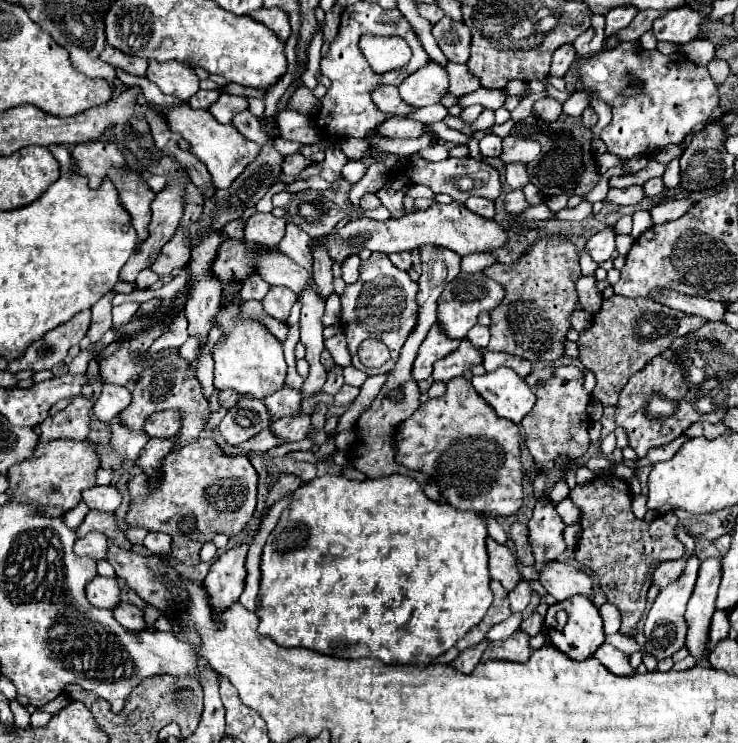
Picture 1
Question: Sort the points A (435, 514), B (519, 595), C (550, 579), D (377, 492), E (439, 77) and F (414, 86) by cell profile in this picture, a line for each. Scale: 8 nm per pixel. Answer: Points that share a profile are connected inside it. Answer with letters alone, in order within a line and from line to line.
A D
B
C
E F

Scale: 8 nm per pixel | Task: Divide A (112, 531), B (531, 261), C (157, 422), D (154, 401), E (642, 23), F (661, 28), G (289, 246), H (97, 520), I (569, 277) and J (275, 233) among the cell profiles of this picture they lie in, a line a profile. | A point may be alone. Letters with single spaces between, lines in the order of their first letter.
A H
B I
C
D
E
F
G
J

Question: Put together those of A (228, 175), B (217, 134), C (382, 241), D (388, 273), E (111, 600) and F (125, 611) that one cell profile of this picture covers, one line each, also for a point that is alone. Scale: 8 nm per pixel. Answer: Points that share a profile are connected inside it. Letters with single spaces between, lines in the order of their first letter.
A B
C
D
E
F

